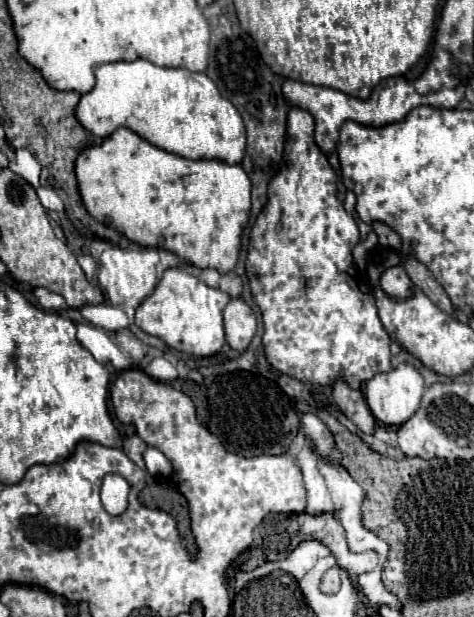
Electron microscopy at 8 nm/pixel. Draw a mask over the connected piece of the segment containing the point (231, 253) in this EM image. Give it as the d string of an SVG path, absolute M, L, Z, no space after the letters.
M118 127L108 139L104 139L102 145L96 145L96 147L88 147L84 149L78 159L76 159L76 177L78 177L78 187L80 187L80 195L82 195L82 201L84 201L84 207L88 209L88 213L92 217L96 217L100 223L112 227L112 229L118 229L120 233L124 233L130 241L142 245L142 247L158 247L158 249L168 249L172 253L176 253L182 261L186 263L192 263L194 267L200 267L200 269L206 269L206 267L212 267L212 269L218 269L220 273L228 273L236 267L238 263L238 257L240 257L240 247L242 247L242 231L244 227L248 225L248 217L250 217L250 179L246 175L246 171L240 167L240 165L228 165L224 161L206 161L206 159L200 159L200 161L190 161L190 159L184 159L180 155L172 155L172 153L166 153L154 145L150 145L146 139L142 139L140 135L136 135L132 129L128 127Z

